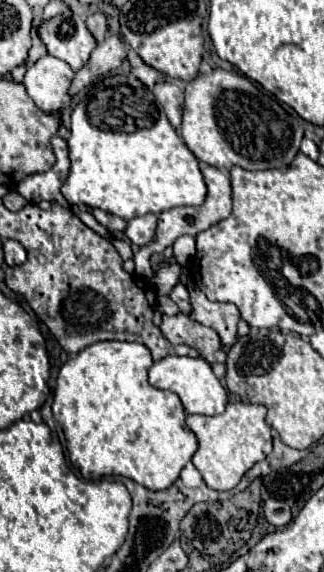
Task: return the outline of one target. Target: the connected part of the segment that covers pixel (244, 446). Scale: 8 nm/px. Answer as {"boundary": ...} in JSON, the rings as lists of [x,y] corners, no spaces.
{"boundary":[[[242,402],[228,404],[226,412],[218,416],[186,416],[186,426],[196,434],[200,444],[192,462],[212,490],[232,490],[256,462],[264,460],[266,454],[272,452],[272,428],[266,424],[264,418],[264,406]]]}

